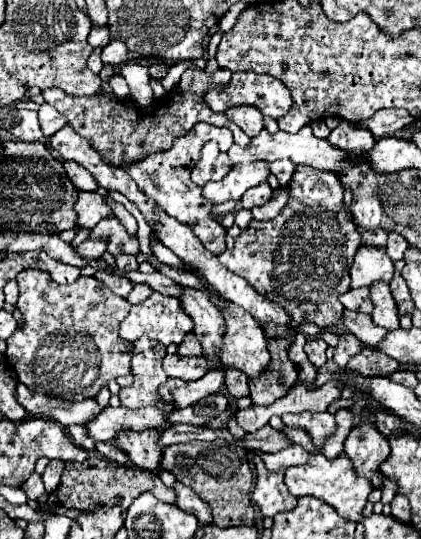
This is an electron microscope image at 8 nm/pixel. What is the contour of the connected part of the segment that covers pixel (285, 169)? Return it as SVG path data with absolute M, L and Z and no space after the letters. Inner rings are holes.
M272 161L270 163L270 171L278 177L280 185L286 185L292 179L296 165L292 165L292 161Z

